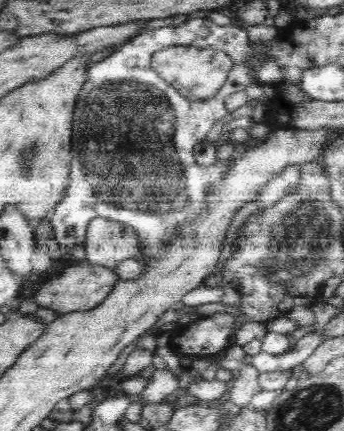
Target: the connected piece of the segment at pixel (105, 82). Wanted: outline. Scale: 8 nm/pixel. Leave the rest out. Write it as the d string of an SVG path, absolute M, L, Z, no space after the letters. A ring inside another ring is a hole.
M207 18L191 19L177 27L147 30L88 70L88 79L80 92L73 115L70 175L62 198L51 211L53 217L49 217L56 241L61 245L81 243L86 238L88 225L96 217L102 217L134 227L139 236L140 255L157 254L161 249L161 241L173 238L182 223L189 222L201 211L206 202L207 187L221 179L229 159L217 159L213 165L204 167L195 162L193 148L204 139L216 121L227 115L225 99L233 93L244 91L251 84L249 69L243 64L243 60L249 57L249 49L246 49L249 41L248 34L240 27L221 27ZM173 45L227 51L235 59L236 64L217 94L211 98L185 98L151 68L153 55ZM71 228L74 229L73 234L69 233Z

